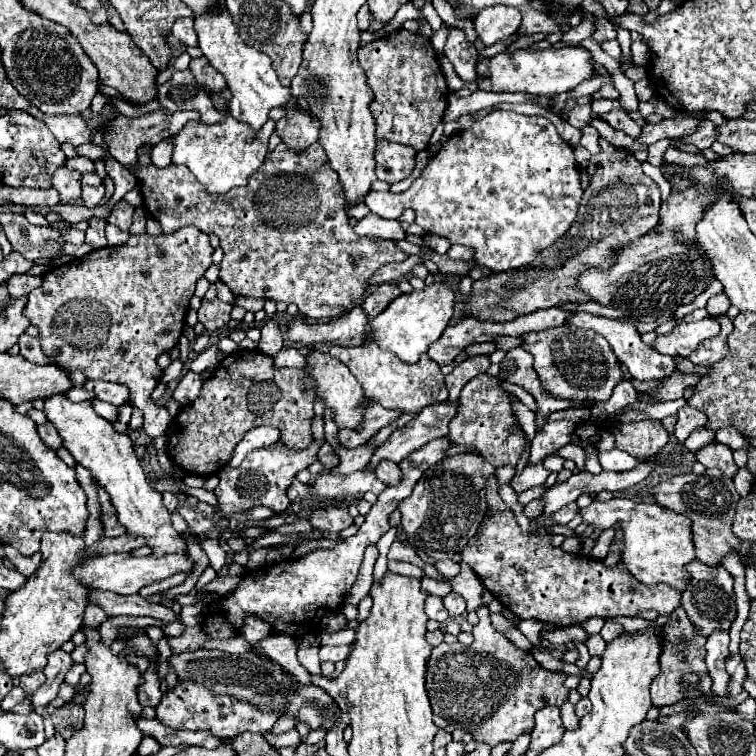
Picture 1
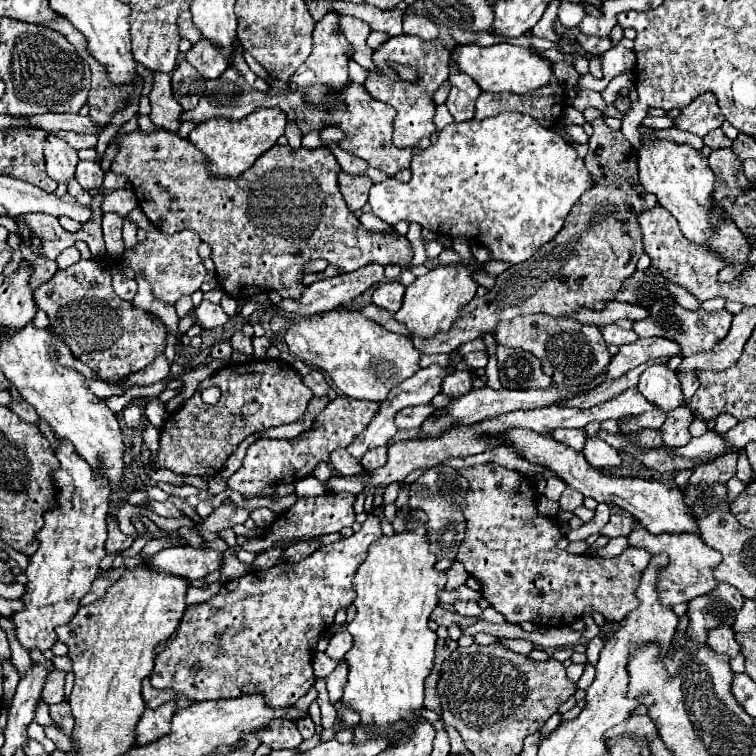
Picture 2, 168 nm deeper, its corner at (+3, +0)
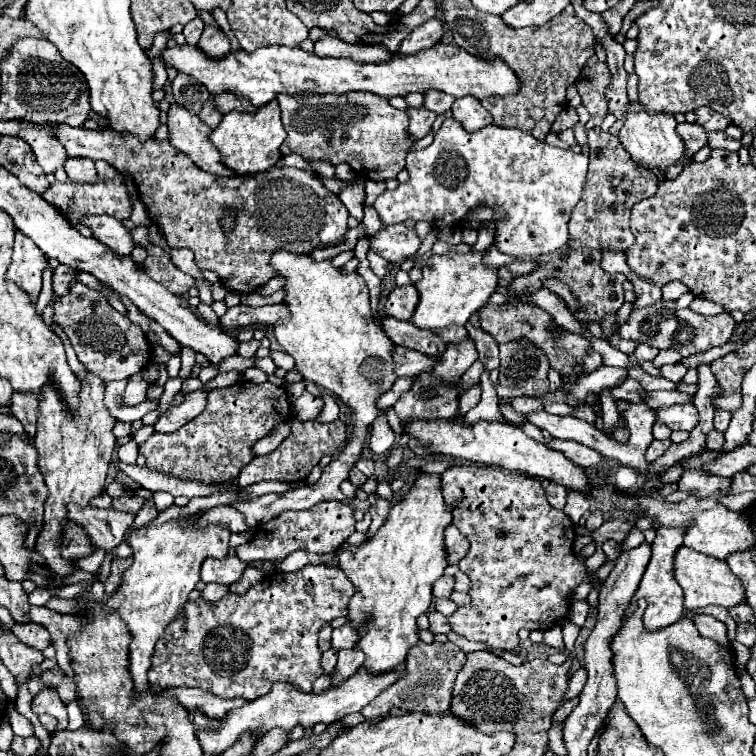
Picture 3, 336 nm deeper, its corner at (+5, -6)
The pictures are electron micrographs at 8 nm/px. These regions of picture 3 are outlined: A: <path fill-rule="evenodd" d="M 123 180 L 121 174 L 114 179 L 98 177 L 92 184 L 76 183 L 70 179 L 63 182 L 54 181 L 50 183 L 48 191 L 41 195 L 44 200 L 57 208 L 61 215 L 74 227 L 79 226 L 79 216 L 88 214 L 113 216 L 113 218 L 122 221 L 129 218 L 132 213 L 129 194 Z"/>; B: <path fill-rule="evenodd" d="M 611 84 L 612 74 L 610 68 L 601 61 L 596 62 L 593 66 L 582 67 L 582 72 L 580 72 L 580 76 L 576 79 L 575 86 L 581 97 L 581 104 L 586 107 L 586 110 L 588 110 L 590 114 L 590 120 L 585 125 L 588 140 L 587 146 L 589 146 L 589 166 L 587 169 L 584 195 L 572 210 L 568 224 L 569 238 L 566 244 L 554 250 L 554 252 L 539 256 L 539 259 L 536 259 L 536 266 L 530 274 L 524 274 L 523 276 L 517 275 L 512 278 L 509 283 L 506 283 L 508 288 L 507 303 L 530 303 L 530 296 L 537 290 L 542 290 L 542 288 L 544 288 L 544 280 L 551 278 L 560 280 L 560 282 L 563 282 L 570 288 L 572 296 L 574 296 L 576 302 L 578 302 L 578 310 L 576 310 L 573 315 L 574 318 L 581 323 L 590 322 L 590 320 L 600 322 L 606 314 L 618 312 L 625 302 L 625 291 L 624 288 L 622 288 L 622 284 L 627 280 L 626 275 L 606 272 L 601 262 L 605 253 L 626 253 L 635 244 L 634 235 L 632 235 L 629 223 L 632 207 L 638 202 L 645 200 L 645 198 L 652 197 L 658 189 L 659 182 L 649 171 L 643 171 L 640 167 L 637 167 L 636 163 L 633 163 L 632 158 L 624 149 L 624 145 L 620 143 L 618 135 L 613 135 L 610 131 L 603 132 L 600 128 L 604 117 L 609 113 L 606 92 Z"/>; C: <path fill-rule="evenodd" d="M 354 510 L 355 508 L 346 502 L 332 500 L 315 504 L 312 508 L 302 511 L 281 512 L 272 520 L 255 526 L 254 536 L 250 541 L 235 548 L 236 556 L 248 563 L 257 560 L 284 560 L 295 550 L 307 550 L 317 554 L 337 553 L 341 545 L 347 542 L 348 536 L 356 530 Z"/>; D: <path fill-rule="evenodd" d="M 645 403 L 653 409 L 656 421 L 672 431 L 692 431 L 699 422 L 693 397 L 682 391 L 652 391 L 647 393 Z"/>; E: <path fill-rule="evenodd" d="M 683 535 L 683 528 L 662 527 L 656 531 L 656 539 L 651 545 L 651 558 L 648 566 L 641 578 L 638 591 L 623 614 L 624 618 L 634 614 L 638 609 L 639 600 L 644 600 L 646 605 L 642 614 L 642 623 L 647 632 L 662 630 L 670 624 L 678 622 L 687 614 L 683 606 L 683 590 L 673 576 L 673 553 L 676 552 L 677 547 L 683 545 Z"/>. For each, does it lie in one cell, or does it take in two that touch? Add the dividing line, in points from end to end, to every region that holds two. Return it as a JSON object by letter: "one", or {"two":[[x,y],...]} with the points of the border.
{"A":"one","B":"one","C":"one","D":{"two":[[692,403],[676,402],[652,408]]},"E":"one"}

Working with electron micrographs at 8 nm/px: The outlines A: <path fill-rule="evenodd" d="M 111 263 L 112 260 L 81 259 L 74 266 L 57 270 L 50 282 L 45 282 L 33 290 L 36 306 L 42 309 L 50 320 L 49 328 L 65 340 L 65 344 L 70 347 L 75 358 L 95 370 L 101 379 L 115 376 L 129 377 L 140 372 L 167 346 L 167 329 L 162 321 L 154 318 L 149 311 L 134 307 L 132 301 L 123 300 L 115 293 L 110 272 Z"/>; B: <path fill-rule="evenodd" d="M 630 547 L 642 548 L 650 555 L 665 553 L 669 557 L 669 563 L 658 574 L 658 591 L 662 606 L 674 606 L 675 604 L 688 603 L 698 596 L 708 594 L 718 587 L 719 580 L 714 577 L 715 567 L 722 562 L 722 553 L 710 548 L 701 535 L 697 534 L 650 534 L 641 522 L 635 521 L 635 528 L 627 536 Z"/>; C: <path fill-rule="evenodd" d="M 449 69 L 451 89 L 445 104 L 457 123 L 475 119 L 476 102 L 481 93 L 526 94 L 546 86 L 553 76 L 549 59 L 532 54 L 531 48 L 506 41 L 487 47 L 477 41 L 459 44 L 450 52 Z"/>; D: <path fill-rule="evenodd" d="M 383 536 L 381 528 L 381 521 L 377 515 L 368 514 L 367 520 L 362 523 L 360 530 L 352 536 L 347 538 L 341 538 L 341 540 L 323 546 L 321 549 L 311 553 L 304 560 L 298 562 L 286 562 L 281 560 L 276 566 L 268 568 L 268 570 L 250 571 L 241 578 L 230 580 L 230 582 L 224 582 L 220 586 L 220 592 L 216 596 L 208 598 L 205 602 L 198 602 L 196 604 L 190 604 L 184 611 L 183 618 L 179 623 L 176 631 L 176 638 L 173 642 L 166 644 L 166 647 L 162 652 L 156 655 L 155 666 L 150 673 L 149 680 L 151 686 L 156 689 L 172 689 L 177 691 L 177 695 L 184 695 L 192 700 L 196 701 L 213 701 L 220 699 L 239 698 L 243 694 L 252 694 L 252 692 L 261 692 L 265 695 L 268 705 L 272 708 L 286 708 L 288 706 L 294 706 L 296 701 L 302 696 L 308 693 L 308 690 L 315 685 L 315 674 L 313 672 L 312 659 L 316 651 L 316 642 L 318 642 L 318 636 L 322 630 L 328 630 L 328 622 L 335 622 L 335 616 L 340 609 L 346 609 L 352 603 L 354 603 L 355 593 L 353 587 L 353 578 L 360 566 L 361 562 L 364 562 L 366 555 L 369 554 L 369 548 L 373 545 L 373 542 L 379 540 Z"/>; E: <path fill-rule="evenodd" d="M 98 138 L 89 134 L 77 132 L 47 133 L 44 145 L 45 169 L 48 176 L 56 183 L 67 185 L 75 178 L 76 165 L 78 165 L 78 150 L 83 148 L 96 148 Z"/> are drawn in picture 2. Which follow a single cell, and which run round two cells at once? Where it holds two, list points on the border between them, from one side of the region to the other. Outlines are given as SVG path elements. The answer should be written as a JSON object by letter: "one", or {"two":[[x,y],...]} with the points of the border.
{"A":"one","B":"one","C":{"two":[[450,59],[453,67],[465,73],[483,92]]},"D":"one","E":{"two":[[54,134],[66,142],[77,150]]}}

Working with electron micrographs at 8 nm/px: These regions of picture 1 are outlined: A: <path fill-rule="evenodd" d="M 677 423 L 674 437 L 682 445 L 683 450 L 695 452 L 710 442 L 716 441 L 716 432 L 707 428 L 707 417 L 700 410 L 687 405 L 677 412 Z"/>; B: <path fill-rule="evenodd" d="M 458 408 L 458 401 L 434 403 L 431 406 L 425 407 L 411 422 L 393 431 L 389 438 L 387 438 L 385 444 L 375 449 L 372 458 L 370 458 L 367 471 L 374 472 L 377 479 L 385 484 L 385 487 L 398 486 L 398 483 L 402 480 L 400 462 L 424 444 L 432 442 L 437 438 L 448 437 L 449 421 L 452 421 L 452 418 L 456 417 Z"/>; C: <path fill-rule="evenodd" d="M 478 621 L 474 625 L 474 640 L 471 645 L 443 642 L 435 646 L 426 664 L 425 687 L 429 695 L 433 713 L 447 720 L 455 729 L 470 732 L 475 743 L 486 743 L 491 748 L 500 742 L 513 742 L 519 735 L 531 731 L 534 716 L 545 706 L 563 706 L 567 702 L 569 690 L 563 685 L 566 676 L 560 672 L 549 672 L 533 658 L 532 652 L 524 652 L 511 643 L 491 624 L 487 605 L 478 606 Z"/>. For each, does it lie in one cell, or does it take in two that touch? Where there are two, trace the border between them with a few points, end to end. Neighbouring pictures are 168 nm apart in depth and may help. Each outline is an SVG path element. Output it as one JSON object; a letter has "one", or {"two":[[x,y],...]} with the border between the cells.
{"A":{"two":[[706,427],[695,429],[682,444]]},"B":{"two":[[398,464],[389,459],[383,459],[374,471]]},"C":"one"}

